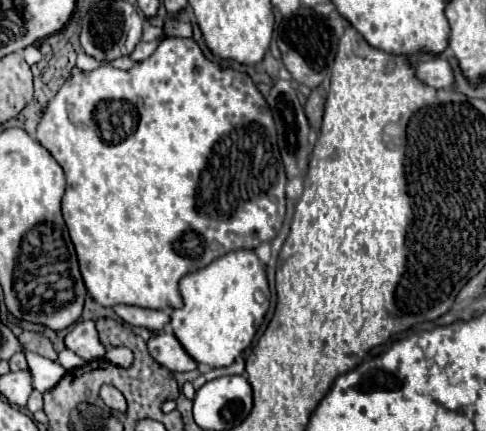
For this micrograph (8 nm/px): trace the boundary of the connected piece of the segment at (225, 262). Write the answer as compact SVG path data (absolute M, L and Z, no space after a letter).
M231 251L207 267L185 275L179 281L183 307L173 309L169 327L173 329L173 335L179 339L183 349L199 363L209 367L229 367L253 341L255 337L255 325L263 323L265 311L269 307L269 285L263 265L259 263L255 251Z

